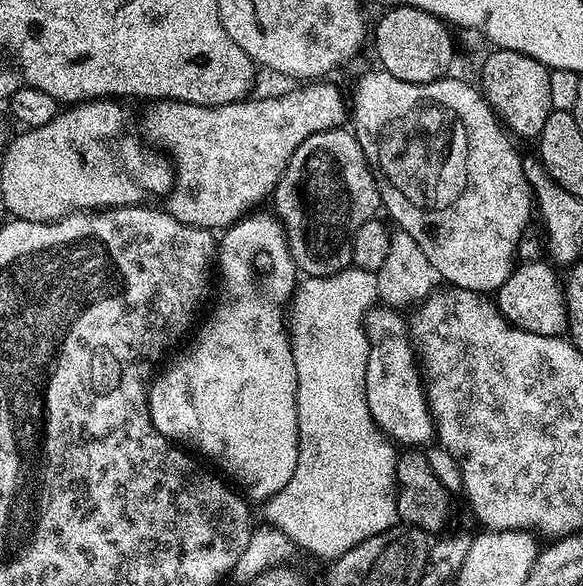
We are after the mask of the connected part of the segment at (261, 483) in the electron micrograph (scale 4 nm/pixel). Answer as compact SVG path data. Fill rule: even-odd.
M253 212L223 231L222 237L218 242L218 290L220 286L220 299L217 300L216 307L212 310L212 315L205 320L204 327L200 331L198 331L199 329L195 331L195 334L197 334L196 339L192 342L192 347L177 362L170 363L171 361L169 361L153 377L148 388L148 411L150 412L150 420L154 424L154 428L158 428L158 432L162 432L162 436L166 436L169 442L183 444L193 451L201 450L206 457L213 458L221 466L219 469L253 503L257 502L256 504L263 503L265 500L272 498L282 488L286 488L286 483L290 480L290 476L294 476L294 464L298 464L298 444L300 443L298 440L298 404L296 403L298 372L294 368L292 339L289 327L286 325L286 307L291 303L293 294L296 291L298 271L296 262L292 259L292 253L288 251L288 242L284 238L283 226L271 213L268 213L269 215L260 213Z

